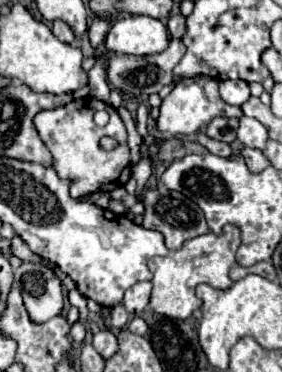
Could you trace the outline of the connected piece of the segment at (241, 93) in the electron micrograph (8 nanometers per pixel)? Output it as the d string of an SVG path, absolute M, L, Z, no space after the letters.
M226 80L226 82L220 82L220 98L226 104L242 106L250 98L250 88L244 80Z

